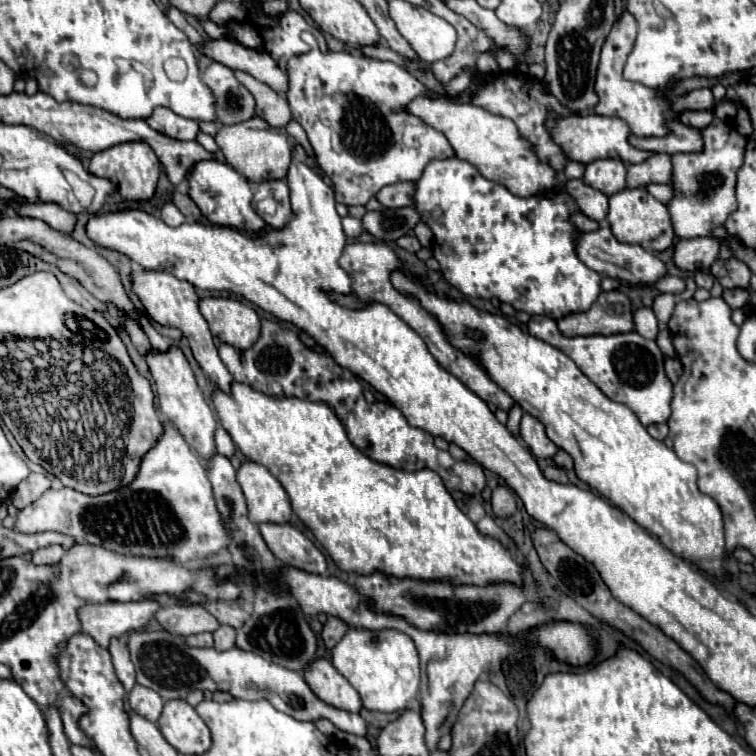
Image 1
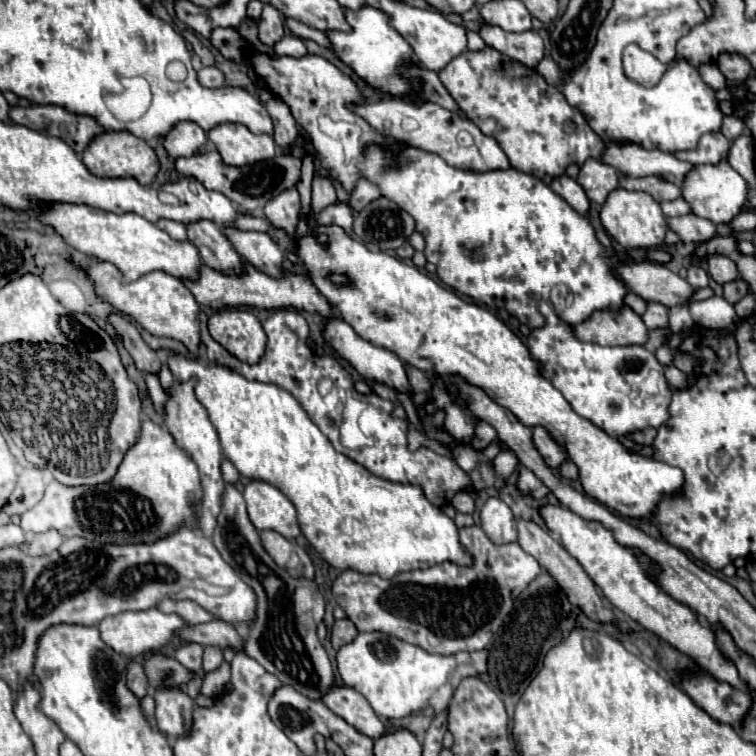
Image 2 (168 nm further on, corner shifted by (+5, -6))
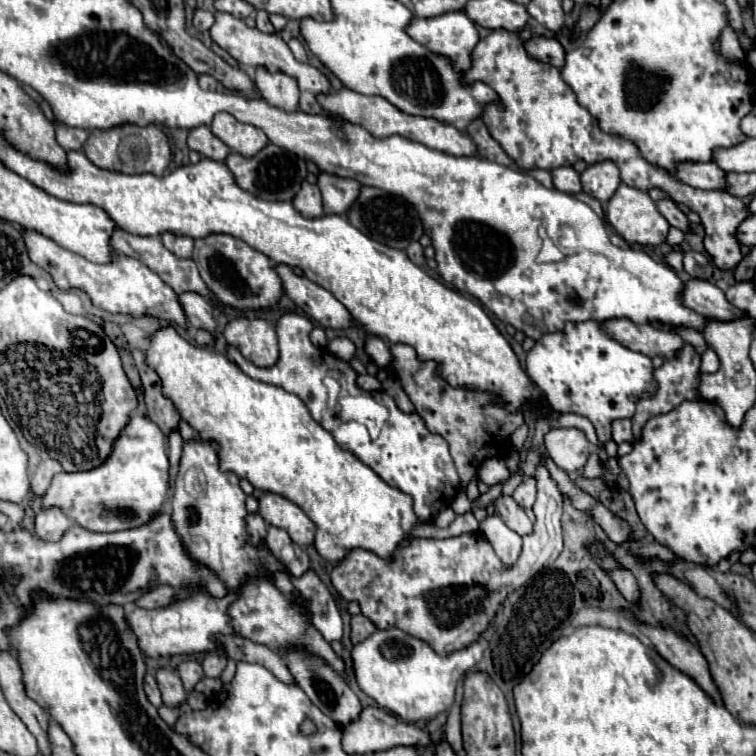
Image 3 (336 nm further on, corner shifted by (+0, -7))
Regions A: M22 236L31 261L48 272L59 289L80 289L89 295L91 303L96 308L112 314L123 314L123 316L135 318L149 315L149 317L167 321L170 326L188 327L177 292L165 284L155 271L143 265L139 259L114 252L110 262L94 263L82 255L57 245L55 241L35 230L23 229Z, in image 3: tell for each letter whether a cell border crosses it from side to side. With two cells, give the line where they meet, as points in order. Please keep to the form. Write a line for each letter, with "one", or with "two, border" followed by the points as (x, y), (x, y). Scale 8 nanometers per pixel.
A: one

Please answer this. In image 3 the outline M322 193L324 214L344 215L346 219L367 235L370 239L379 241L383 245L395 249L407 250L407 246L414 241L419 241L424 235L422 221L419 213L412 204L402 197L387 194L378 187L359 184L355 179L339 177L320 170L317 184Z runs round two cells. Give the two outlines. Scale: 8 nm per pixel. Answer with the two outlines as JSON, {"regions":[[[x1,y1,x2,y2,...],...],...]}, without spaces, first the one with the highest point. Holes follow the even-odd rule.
{"regions":[[[320,170,317,184,322,193,324,214,346,216,347,210,359,196,361,184,355,179,339,177]],[[361,184,359,196,347,210,346,219,370,239,395,249,407,250,409,244,419,241,424,235,422,221,415,207,402,197,387,194,378,187]]]}

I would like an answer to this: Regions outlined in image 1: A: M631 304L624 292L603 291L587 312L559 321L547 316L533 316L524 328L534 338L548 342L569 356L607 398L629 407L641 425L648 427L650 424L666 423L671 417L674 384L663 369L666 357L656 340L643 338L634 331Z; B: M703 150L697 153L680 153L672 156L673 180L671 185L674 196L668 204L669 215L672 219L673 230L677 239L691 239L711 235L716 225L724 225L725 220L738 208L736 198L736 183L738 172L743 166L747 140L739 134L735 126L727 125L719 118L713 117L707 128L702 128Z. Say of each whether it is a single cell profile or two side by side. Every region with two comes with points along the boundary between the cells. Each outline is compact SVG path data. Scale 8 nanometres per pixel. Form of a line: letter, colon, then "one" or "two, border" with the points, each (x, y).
A: two, border (557, 321), (558, 329), (567, 336), (585, 334), (607, 335), (633, 331)
B: one

